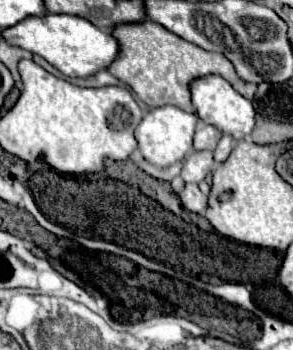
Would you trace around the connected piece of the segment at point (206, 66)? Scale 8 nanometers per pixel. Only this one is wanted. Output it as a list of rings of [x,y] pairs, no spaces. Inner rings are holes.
[[[152,20],[116,24],[112,28],[112,36],[118,40],[118,58],[108,66],[108,72],[112,76],[116,76],[118,80],[126,82],[138,94],[138,98],[150,108],[172,104],[172,106],[178,106],[186,112],[194,112],[194,108],[190,104],[188,84],[194,78],[206,76],[206,74],[220,74],[244,98],[254,100],[258,86],[252,82],[244,82],[236,74],[234,64],[226,56],[222,56],[220,52],[202,50],[202,48],[182,40],[180,36],[168,32],[164,26],[160,26]]]

